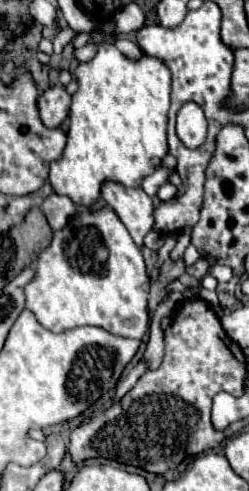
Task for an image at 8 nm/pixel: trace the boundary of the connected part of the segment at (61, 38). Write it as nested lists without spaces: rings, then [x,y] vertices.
[[[70,27],[60,29],[60,31],[56,33],[56,39],[54,39],[54,53],[56,55],[60,55],[62,53],[62,49],[64,49],[64,45],[66,45],[66,43],[70,43],[74,35],[76,35],[76,33],[74,33]]]

